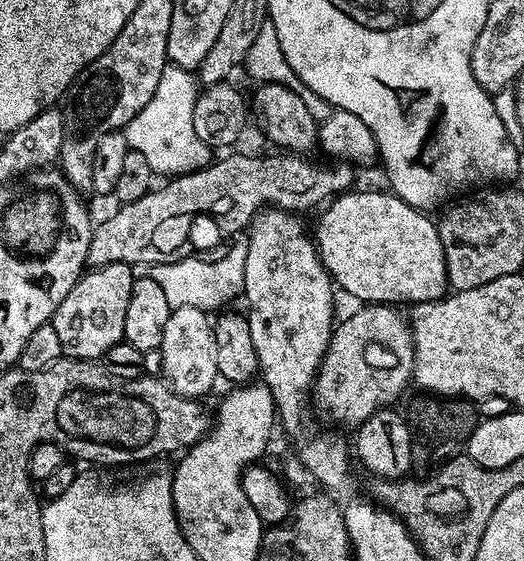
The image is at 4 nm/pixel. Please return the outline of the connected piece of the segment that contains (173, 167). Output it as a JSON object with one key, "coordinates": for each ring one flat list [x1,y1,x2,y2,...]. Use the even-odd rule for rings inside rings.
{"coordinates":[[166,65,163,69,163,77,159,77,159,86,156,87,155,93,151,93,151,101,147,101,147,105,143,105,143,109,139,109,139,113,135,113,135,117,131,117,131,121,123,128,130,151,143,153,143,157,147,157,147,165,151,165,151,169,158,176,184,175,194,169,208,167,211,162,211,156,209,156,211,148,203,141,199,141,199,136,195,133,193,114,198,94,199,83,190,68]]}

